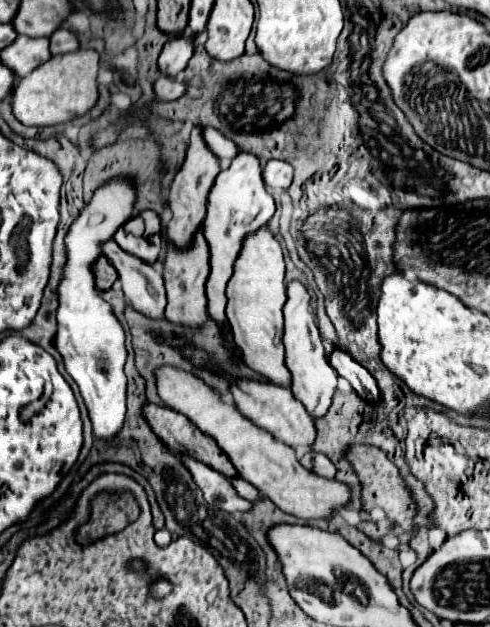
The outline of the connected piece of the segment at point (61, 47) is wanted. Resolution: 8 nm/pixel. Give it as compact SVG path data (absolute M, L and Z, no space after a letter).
M58 28L50 36L50 54L66 54L66 52L74 52L74 50L78 50L78 38L70 30Z

